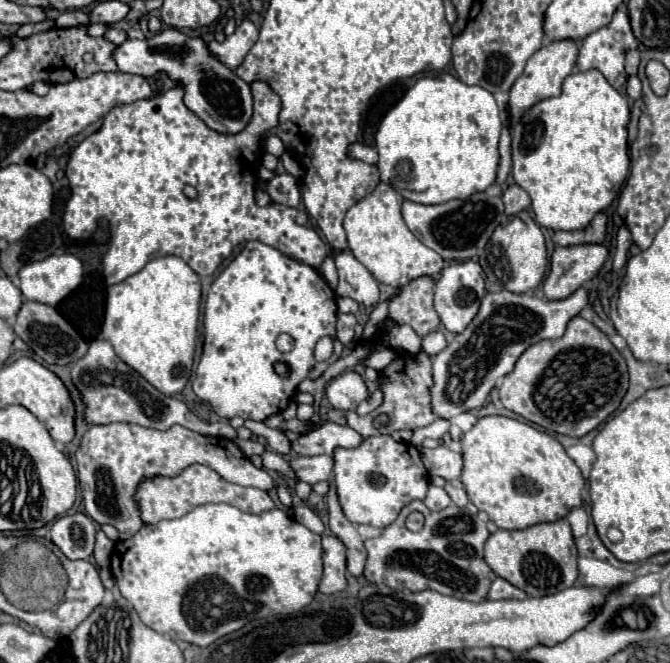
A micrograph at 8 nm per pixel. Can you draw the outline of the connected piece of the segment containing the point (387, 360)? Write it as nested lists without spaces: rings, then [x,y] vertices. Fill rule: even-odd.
[[[385,348],[385,350],[373,350],[367,358],[365,358],[365,366],[375,368],[377,372],[381,372],[383,368],[387,368],[393,360],[397,358],[397,352],[393,348]]]

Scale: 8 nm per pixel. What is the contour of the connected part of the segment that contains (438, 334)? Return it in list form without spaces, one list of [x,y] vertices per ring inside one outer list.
[[[435,330],[435,332],[429,332],[427,336],[423,336],[423,346],[421,346],[421,350],[427,352],[427,356],[433,358],[433,356],[437,356],[445,346],[447,346],[447,340],[445,340],[443,332],[441,332],[441,330]]]

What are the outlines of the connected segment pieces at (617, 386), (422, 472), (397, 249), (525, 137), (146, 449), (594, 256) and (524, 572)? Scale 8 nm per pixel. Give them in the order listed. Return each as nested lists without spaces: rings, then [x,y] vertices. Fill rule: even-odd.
[[[575,316],[563,338],[559,340],[543,340],[529,346],[515,364],[515,370],[505,376],[503,384],[499,386],[501,402],[507,410],[523,416],[525,420],[539,424],[541,428],[573,438],[581,438],[595,430],[601,422],[605,422],[621,404],[629,386],[627,364],[621,352],[611,344],[611,340],[591,322]]]
[[[391,436],[365,438],[357,448],[335,450],[335,486],[345,516],[355,524],[371,524],[387,528],[403,506],[415,498],[425,498],[429,476],[421,462],[421,454],[413,444],[395,442]]]
[[[381,182],[367,198],[351,206],[343,220],[353,256],[373,274],[377,282],[393,288],[403,288],[419,276],[437,276],[443,268],[443,258],[435,250],[421,244],[407,228],[401,216],[403,202],[405,200],[399,196],[399,192]]]
[[[599,70],[565,78],[561,96],[531,106],[513,126],[513,180],[533,200],[539,226],[579,230],[619,196],[629,174],[629,102]]]
[[[127,422],[91,426],[81,438],[75,458],[87,516],[101,526],[111,524],[117,528],[119,540],[129,540],[139,532],[139,528],[143,528],[139,504],[135,504],[135,488],[139,488],[143,480],[151,480],[155,476],[179,476],[179,472],[191,464],[205,464],[213,470],[221,470],[221,476],[233,484],[255,486],[261,490],[273,488],[273,480],[267,470],[255,468],[235,442],[203,436],[177,424],[165,432]]]
[[[601,244],[557,246],[551,256],[551,270],[543,282],[549,300],[563,300],[589,282],[605,264],[607,248]]]
[[[565,518],[549,524],[535,524],[525,530],[497,530],[485,542],[485,562],[497,576],[529,596],[549,596],[563,588],[571,588],[579,576],[577,548]]]

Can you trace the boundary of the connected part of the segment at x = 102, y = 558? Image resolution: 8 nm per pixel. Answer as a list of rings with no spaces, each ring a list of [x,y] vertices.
[[[97,530],[97,544],[95,544],[95,562],[105,568],[109,566],[109,558],[111,558],[111,552],[115,548],[115,542],[107,538],[107,534],[103,530]]]

